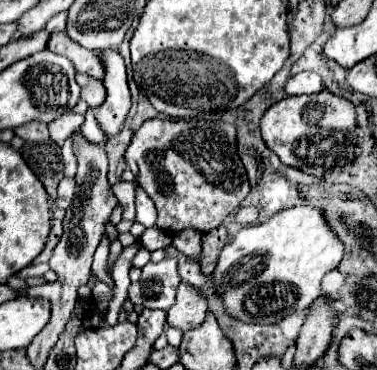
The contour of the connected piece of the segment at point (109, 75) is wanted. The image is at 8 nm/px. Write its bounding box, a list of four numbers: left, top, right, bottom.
[95,51,131,137]

